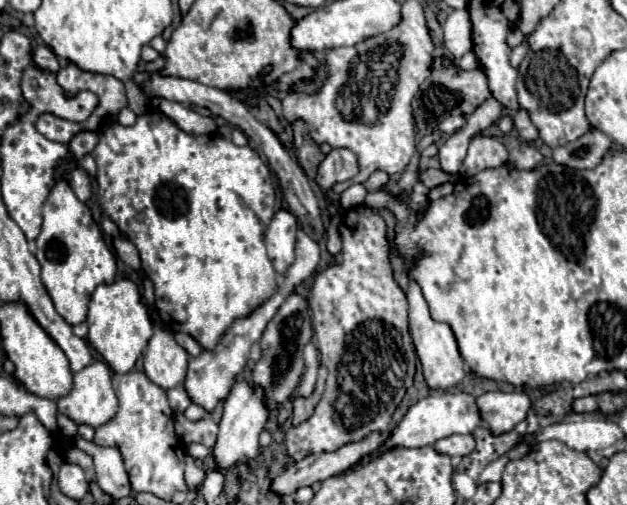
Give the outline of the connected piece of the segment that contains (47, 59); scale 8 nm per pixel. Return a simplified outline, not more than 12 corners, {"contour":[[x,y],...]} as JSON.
{"contour":[[38,46],[32,60],[38,68],[56,74],[60,64],[48,46]]}

